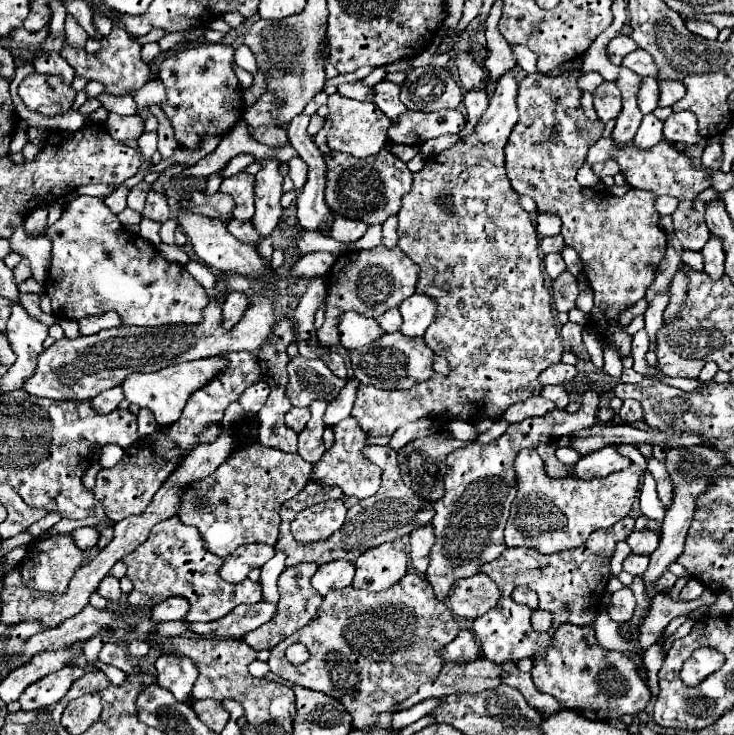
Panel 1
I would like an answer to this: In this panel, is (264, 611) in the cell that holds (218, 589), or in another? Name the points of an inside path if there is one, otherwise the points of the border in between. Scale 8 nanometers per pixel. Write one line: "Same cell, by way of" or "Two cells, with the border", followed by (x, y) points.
Two cells, with the border (189, 623), (217, 621), (217, 619), (222, 619), (242, 604), (253, 604), (262, 600)

